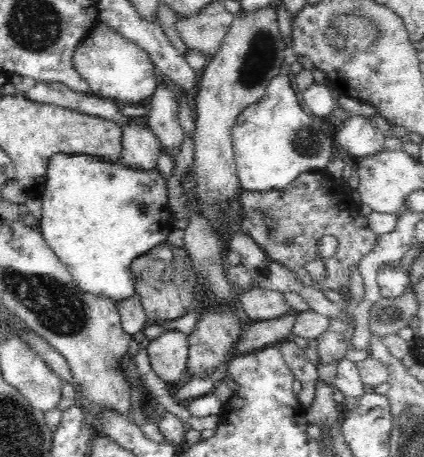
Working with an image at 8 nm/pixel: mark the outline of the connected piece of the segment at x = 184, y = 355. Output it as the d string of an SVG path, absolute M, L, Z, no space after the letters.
M168 330L145 342L152 370L164 382L178 384L186 374L189 344L187 335Z

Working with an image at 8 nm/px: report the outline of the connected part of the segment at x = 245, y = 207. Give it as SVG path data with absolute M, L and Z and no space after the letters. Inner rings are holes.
M327 170L317 173L304 173L286 189L266 192L241 190L235 200L240 214L240 230L252 238L256 245L264 250L272 262L289 268L304 285L322 289L340 289L350 284L352 266L375 250L376 233L368 227L367 217L362 214L359 205L351 199L346 186L339 176ZM324 236L338 239L338 249L332 258L324 262L325 278L320 283L312 280L304 269L306 263L318 258L318 243Z

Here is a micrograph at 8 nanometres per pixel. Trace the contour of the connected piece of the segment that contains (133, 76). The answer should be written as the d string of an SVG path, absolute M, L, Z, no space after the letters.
M98 20L88 36L77 45L72 63L81 78L88 83L88 94L112 99L121 105L148 103L158 86L155 66L149 54L135 41L128 40L102 20Z

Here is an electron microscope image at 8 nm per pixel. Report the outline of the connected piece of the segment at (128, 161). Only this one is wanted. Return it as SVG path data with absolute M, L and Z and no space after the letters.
M122 125L123 143L120 162L137 171L156 171L159 160L158 137L143 125Z

